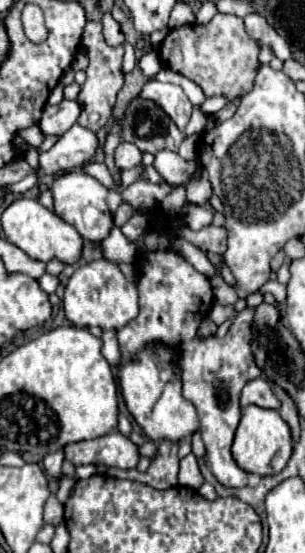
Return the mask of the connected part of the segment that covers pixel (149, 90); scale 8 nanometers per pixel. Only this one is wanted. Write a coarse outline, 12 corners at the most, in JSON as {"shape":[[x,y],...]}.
{"shape":[[152,80],[140,96],[186,128],[192,104],[178,84]]}

